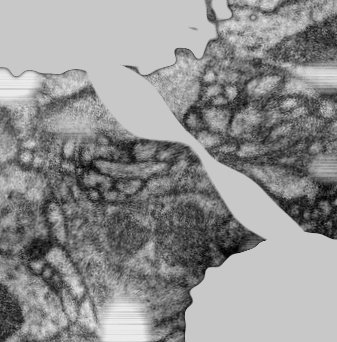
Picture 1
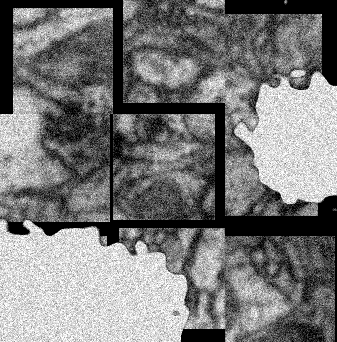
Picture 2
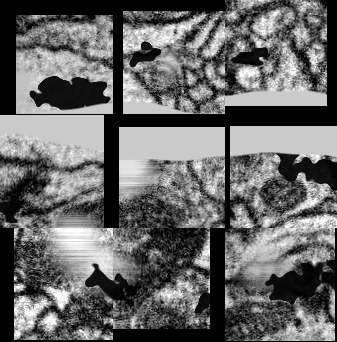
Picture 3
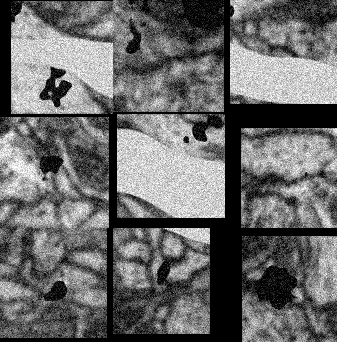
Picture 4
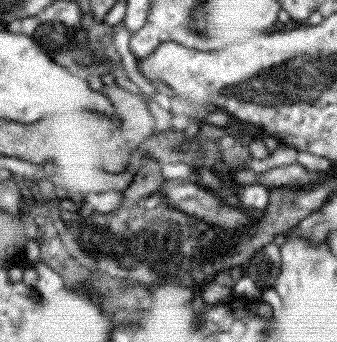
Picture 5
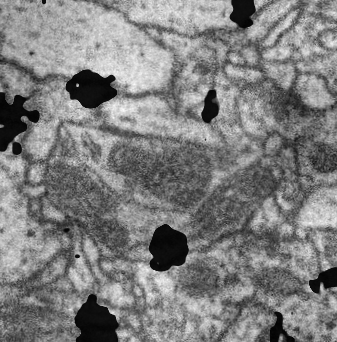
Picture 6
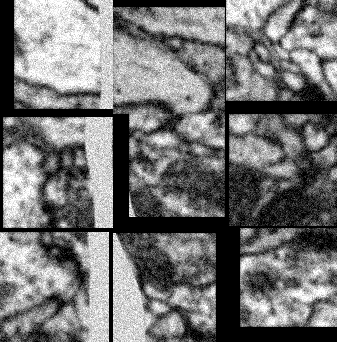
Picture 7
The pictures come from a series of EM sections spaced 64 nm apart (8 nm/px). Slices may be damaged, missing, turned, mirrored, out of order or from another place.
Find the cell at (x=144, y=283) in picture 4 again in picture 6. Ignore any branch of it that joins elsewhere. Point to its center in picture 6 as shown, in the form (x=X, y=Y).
(x=274, y=143)

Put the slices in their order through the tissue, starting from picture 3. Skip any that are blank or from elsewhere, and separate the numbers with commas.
3, 6, 7, 4, 5, 1, 2

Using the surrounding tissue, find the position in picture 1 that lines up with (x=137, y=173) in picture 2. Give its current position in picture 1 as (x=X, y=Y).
(x=164, y=192)

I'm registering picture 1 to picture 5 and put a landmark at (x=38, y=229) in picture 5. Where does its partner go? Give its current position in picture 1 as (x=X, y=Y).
(x=59, y=218)

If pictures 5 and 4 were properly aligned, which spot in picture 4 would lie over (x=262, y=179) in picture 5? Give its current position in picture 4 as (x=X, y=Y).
(x=149, y=261)

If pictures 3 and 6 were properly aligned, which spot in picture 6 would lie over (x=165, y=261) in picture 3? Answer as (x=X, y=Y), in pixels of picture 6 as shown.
(x=211, y=226)

